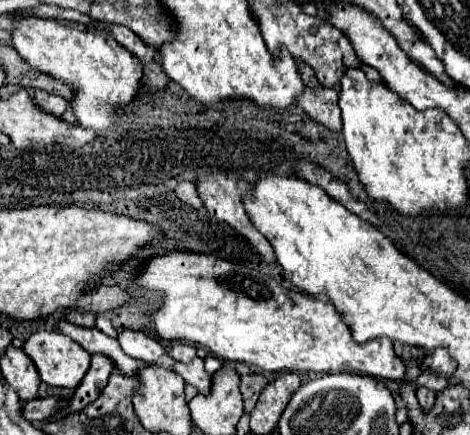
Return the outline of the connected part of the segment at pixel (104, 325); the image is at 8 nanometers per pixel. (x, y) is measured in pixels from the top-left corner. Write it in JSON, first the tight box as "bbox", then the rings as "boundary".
{"bbox":[96,314,118,338],"boundary":[[[102,314],[96,316],[96,328],[98,328],[100,332],[104,332],[106,336],[112,336],[112,338],[118,336],[116,330],[114,330],[114,326],[112,326],[112,322],[110,322],[106,316],[102,316]]]}

